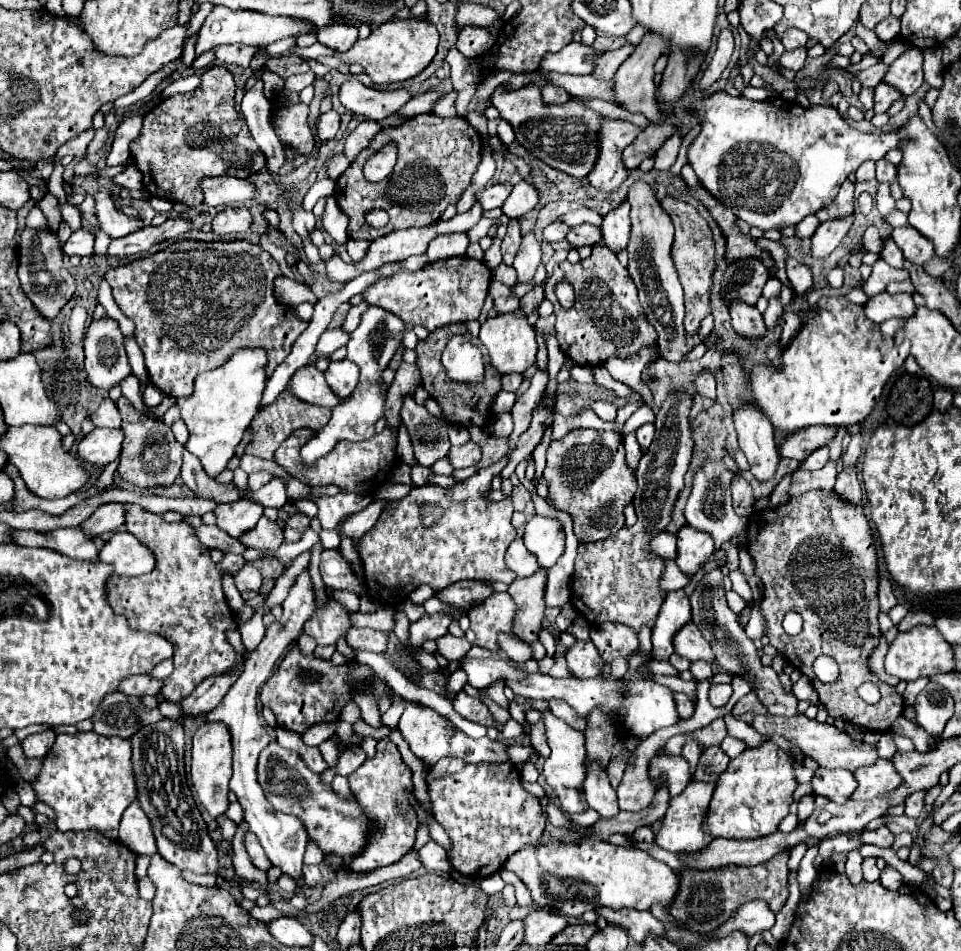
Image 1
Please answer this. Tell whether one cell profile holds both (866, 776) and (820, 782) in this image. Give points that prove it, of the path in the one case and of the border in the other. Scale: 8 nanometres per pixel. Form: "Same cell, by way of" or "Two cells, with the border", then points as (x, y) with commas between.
Two cells, with the border (850, 799), (850, 795), (857, 789), (858, 786), (857, 779), (853, 776), (852, 771)

